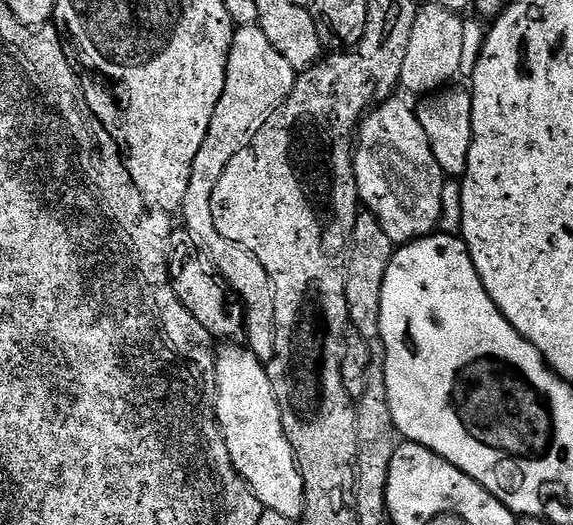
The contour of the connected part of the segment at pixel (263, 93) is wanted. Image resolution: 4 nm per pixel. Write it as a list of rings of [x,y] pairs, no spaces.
[[[239,24],[235,28],[226,64],[224,91],[220,95],[220,103],[216,103],[208,135],[204,135],[204,143],[200,143],[200,151],[196,151],[192,175],[188,179],[188,191],[184,194],[180,210],[180,216],[186,220],[184,228],[194,240],[195,246],[240,302],[246,323],[245,344],[256,355],[256,359],[263,363],[270,361],[276,351],[274,284],[272,279],[268,279],[268,271],[264,271],[264,263],[260,263],[260,259],[256,259],[252,251],[230,243],[228,239],[224,239],[224,235],[211,228],[207,197],[212,197],[212,191],[216,191],[216,183],[220,183],[224,167],[228,167],[231,159],[250,144],[258,128],[286,102],[288,95],[294,90],[295,76],[292,63],[288,63],[288,59],[284,59],[284,55],[280,55],[280,51],[276,51],[272,43],[268,43],[268,35],[264,35],[258,24]]]

